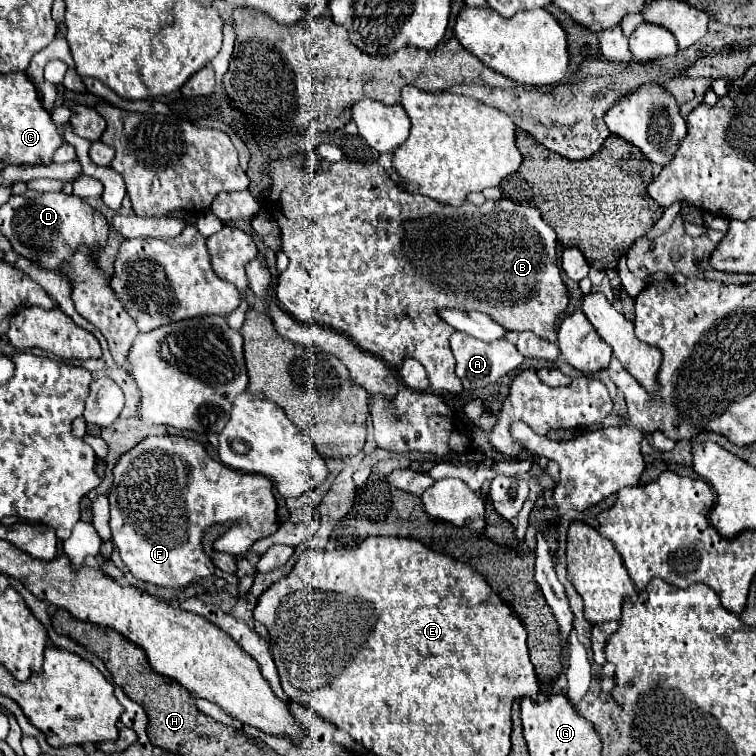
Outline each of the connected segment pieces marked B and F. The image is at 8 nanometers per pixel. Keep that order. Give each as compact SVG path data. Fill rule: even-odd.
M299 153L293 155L285 161L271 161L271 179L273 179L273 187L271 187L271 201L265 203L267 211L271 211L271 217L275 217L279 229L281 229L281 251L289 257L289 267L285 269L285 273L279 275L277 279L277 289L275 289L275 297L281 303L281 307L295 319L303 321L303 323L313 323L313 325L327 325L335 331L343 331L349 335L349 339L353 343L357 343L363 351L373 353L377 357L381 357L383 361L387 361L393 367L399 367L399 363L405 357L415 357L423 363L423 367L429 373L429 381L431 381L431 389L433 391L445 391L451 395L459 395L463 391L461 381L455 375L455 359L449 347L449 335L453 333L453 327L449 327L445 321L441 321L435 315L437 307L457 307L463 311L481 311L485 315L489 315L493 321L503 323L503 327L507 327L507 331L531 331L537 337L555 343L557 341L557 321L563 315L565 307L569 305L569 295L567 295L567 287L561 279L561 271L557 267L557 237L555 231L541 219L541 213L537 207L533 205L525 205L525 203L515 203L511 199L491 199L485 201L483 205L473 205L473 203L463 203L461 207L453 207L453 205L441 205L429 197L423 195L409 195L403 189L397 189L397 185L391 181L389 173L377 165L377 163L353 163L353 161L337 161L331 163L331 167L327 171L323 171L322 160L315 159L311 153Z
M177 435L147 437L125 453L113 469L113 487L107 497L111 507L109 527L123 563L137 579L159 587L183 587L193 579L213 575L215 565L201 547L201 539L205 529L215 523L239 521L239 525L229 527L214 543L215 551L230 555L245 555L257 539L273 535L279 529L277 503L269 479L255 473L233 471L213 461L201 443Z

